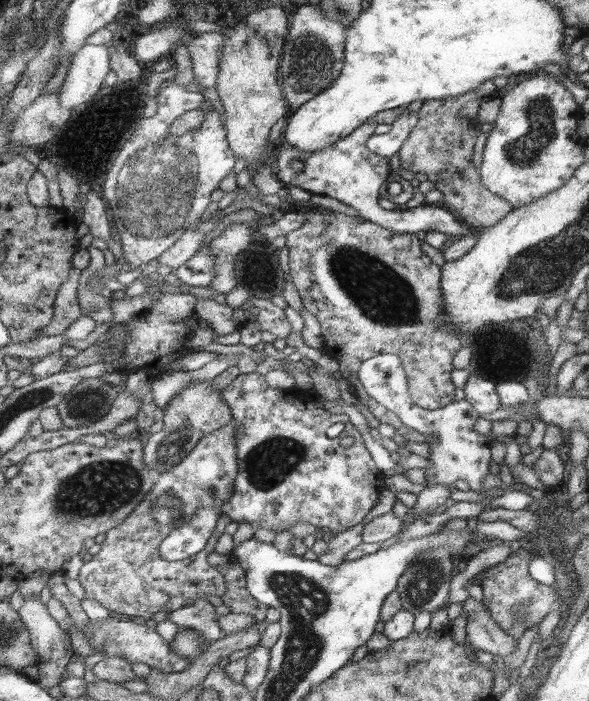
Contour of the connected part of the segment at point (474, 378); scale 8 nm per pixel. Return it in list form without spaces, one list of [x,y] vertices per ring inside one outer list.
[[[472,373],[464,384],[466,400],[473,404],[479,414],[488,414],[500,408],[501,399],[497,393],[496,383]]]

